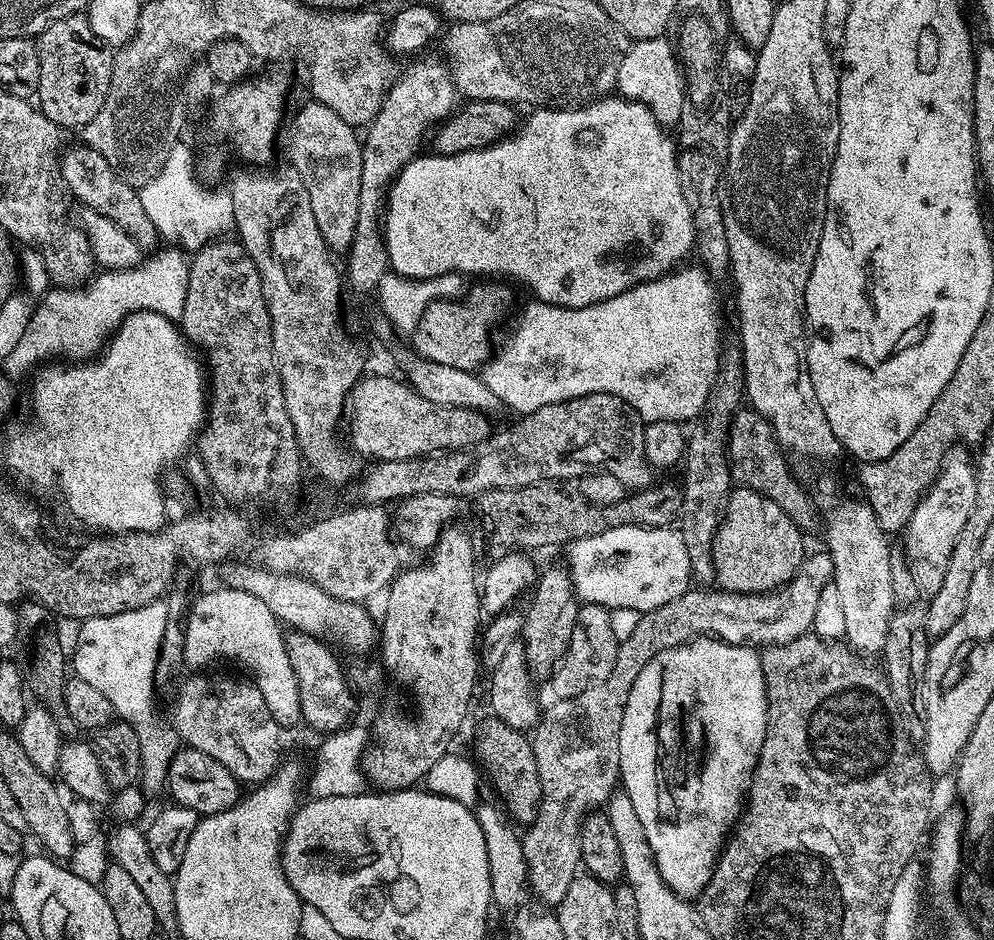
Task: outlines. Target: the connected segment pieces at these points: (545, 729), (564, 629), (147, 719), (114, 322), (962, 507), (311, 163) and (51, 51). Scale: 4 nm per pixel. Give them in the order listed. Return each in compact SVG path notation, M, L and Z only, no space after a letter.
M826 550L812 555L805 559L804 563L797 568L792 579L787 584L783 584L781 588L775 588L772 592L759 592L758 594L738 594L737 592L726 592L723 590L689 590L680 595L674 602L666 602L666 606L658 606L658 610L650 610L641 615L638 626L634 626L634 630L630 633L630 638L619 641L616 657L614 658L614 666L610 670L610 674L600 684L590 686L590 690L582 690L582 694L578 694L574 698L566 698L565 700L556 700L552 705L543 709L540 717L540 723L536 725L531 733L532 750L534 752L534 762L538 764L538 782L542 784L542 795L540 795L540 805L536 811L536 817L533 818L531 824L527 825L526 831L523 833L524 842L524 861L528 867L528 886L533 897L536 896L544 904L552 904L558 906L562 902L562 898L566 898L566 890L570 888L570 882L573 877L578 874L581 867L579 834L580 827L583 823L586 813L591 810L599 809L601 806L607 805L608 797L615 791L617 782L620 778L620 751L618 750L618 738L624 723L622 722L622 714L626 706L626 698L630 698L630 690L634 686L634 678L638 678L638 674L642 670L642 666L646 666L646 662L650 662L650 658L654 658L662 650L677 648L679 644L686 644L689 640L697 638L711 638L714 640L724 640L727 644L746 644L749 646L767 646L770 644L785 644L786 642L794 642L794 638L806 636L812 632L812 623L814 616L817 614L818 602L825 588L831 583L833 576L833 559L830 558Z
M563 567L548 568L541 576L539 573L531 592L533 600L523 611L524 625L520 631L519 643L524 650L524 661L528 667L529 677L537 681L538 679L547 681L552 675L553 668L564 657L566 646L570 644L570 634L574 634L581 605L572 591L570 577Z
M163 599L122 614L95 616L79 625L76 649L70 652L70 668L75 679L90 682L110 702L113 713L138 734L140 775L149 793L165 787L168 767L178 747L175 727L163 724L156 713L156 667L166 629L167 606Z
M164 246L164 249L162 248L153 251L149 255L153 255L149 260L148 257L141 259L140 263L134 265L133 268L114 270L113 272L101 271L99 273L101 276L99 274L93 275L87 282L74 288L49 287L37 299L41 300L37 302L36 308L34 304L31 309L26 330L22 334L22 338L18 338L18 346L14 346L14 350L10 350L7 360L3 361L3 371L9 377L17 378L16 376L22 375L23 372L29 371L28 373L31 373L34 366L41 362L47 361L49 358L59 357L56 356L59 352L65 352L68 355L65 357L68 358L95 357L107 345L108 337L116 331L116 327L125 323L128 316L135 312L153 312L154 314L162 314L170 321L179 321L182 306L186 306L190 260L179 247Z
M964 450L953 451L945 460L936 481L918 502L908 527L902 532L902 555L908 562L910 574L914 574L914 582L928 598L938 594L946 575L946 566L950 563L950 553L954 551L954 542L958 542L958 533L966 518L970 518L970 510L974 510L976 469L970 456L968 460L967 454L960 451Z
M309 99L308 104L304 104L296 113L291 116L286 124L286 136L288 132L288 156L287 159L290 161L292 168L298 170L298 174L302 178L302 182L306 186L306 194L310 194L310 210L314 210L314 222L318 226L318 230L322 234L324 243L328 245L329 249L337 250L336 248L342 248L342 250L348 250L351 246L352 239L355 234L355 223L358 220L358 202L359 195L361 193L362 183L362 156L363 150L361 148L362 140L358 135L356 137L357 129L353 125L342 122L342 118L338 118L338 114L334 114L334 110L330 110L330 106L320 104L317 100Z
M87 15L68 16L50 25L35 41L40 63L38 107L57 128L82 130L102 110L110 90L113 49L94 34Z

